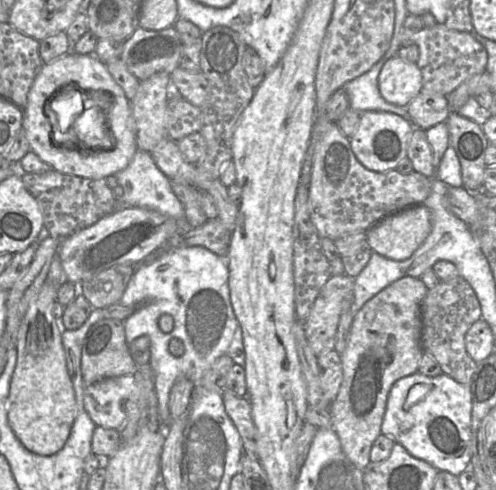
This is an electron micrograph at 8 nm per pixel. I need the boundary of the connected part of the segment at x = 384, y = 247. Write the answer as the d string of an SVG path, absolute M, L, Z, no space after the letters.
M423 204L393 213L366 231L373 252L391 260L408 259L426 240L432 228L431 212Z

